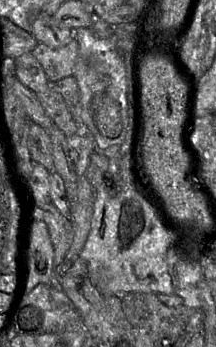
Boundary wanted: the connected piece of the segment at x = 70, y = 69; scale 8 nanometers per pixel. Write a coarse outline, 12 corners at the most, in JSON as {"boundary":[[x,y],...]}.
{"boundary":[[75,39],[60,48],[38,43],[32,54],[49,82],[72,76]]}

